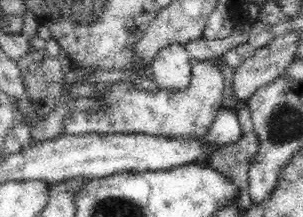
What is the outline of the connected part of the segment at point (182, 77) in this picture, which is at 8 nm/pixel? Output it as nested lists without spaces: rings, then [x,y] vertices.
[[[171,43],[169,46],[155,57],[150,78],[156,90],[179,93],[185,91],[191,83],[193,60],[182,43]]]

